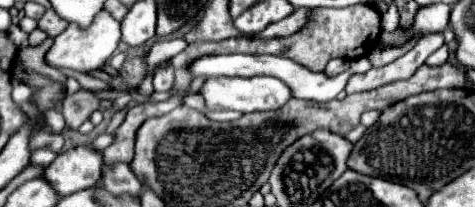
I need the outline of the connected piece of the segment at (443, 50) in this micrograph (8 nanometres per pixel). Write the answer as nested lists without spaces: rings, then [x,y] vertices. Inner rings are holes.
[[[445,44],[438,50],[436,50],[436,52],[431,54],[427,58],[425,63],[429,66],[440,66],[447,61],[448,56],[449,56],[449,50],[448,46]]]

